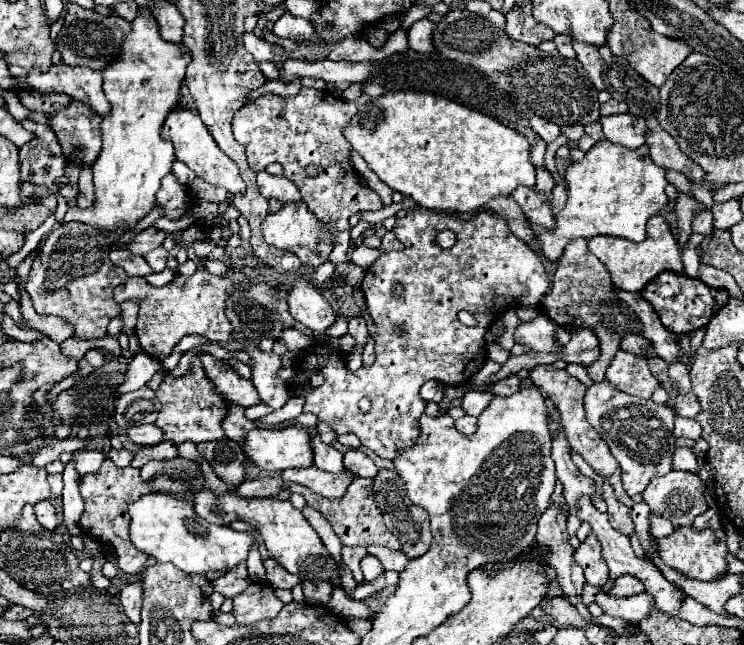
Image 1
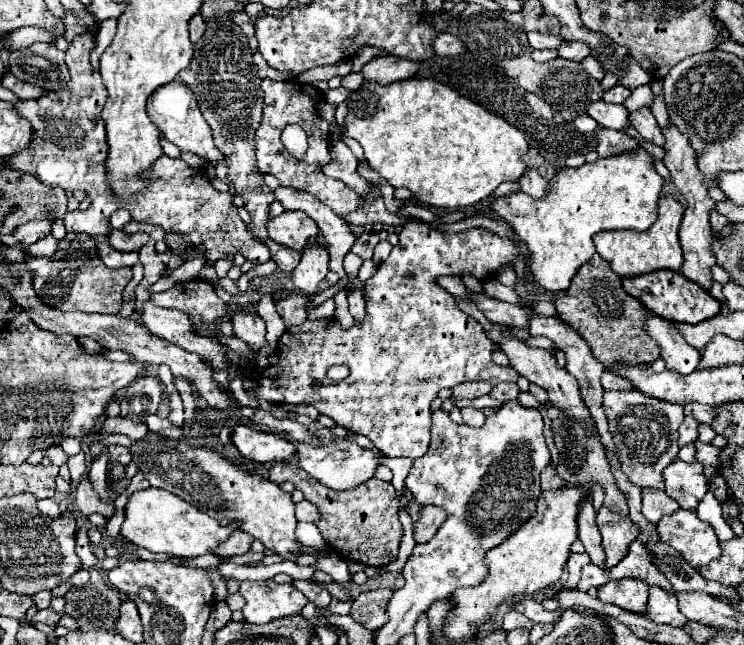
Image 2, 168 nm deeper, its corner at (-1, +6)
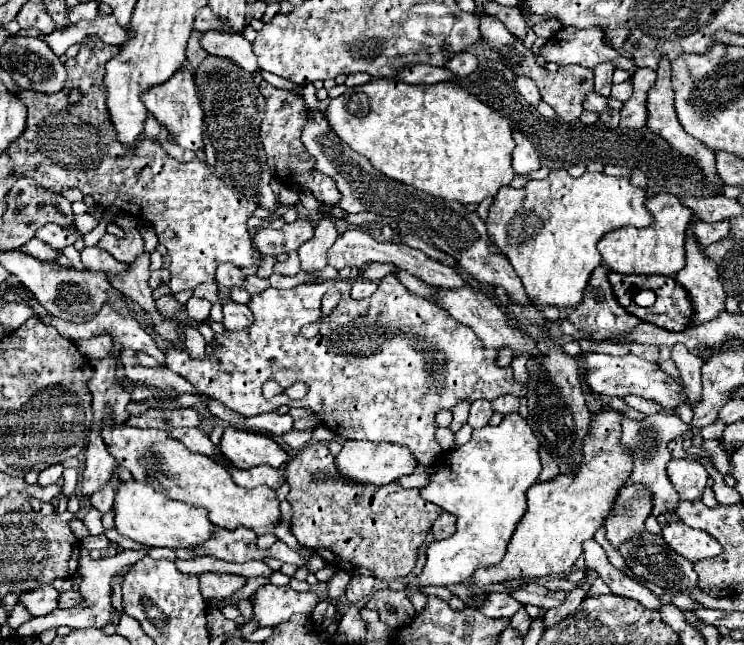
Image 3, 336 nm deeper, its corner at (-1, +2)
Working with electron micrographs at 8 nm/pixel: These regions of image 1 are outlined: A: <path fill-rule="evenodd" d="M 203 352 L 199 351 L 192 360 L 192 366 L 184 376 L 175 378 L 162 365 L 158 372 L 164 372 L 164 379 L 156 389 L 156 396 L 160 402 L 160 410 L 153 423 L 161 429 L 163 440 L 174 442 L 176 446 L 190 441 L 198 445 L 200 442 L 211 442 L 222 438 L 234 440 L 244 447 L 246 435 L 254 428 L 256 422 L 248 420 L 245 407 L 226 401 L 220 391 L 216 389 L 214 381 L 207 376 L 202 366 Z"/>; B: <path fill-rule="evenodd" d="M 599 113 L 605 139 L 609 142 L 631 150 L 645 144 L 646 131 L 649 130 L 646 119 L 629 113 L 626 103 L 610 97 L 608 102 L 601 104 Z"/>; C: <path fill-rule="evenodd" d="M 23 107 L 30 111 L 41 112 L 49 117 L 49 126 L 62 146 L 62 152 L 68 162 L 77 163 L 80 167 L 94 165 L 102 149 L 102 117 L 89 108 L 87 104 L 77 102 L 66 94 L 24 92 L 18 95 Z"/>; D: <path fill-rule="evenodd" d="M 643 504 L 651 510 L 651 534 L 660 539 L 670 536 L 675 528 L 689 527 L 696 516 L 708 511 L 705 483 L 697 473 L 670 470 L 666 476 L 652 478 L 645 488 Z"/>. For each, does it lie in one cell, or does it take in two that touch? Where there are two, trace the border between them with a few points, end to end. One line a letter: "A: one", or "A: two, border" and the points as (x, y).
A: two, border (227, 401), (228, 410), (222, 423), (225, 436)
B: two, border (628, 113), (613, 113), (601, 116)
C: two, border (73, 101), (60, 109), (48, 116)
D: two, border (651, 513), (653, 512), (665, 518), (674, 528)

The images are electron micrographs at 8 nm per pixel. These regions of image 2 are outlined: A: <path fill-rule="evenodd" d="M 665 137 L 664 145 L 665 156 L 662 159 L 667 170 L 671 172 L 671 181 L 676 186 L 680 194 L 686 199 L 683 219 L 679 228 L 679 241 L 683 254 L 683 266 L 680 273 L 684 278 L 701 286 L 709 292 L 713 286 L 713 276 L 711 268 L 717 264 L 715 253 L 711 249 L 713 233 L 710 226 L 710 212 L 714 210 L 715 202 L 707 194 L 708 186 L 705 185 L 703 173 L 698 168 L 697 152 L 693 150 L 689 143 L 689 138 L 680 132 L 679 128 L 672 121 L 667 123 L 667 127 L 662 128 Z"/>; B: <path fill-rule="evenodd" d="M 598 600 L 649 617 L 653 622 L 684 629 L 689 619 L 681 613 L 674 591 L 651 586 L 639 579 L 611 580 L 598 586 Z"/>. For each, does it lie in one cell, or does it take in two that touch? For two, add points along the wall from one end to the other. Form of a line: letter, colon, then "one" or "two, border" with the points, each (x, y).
A: one
B: two, border (650, 587), (647, 590), (647, 611), (644, 615)

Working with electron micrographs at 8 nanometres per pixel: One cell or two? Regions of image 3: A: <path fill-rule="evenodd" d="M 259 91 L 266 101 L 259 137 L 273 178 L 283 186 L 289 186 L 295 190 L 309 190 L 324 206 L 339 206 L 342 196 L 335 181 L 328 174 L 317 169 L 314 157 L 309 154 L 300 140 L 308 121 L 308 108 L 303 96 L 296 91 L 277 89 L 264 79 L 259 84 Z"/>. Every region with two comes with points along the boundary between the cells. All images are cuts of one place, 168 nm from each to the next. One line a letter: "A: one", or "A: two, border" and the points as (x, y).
A: one

